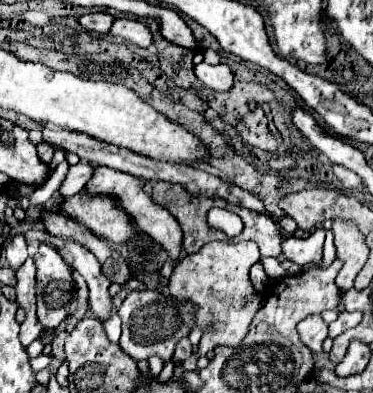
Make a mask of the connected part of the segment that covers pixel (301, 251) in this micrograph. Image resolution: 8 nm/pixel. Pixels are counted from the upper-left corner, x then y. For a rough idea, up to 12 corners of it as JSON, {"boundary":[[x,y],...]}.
{"boundary":[[325,230],[285,236],[283,256],[299,266],[321,262]]}

